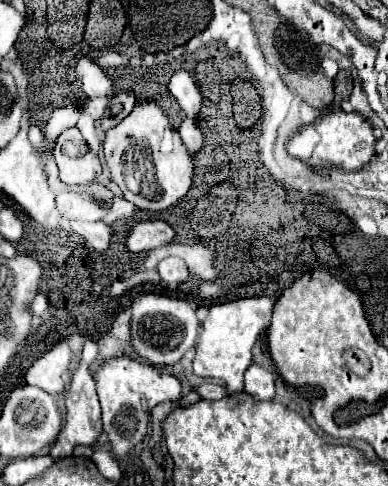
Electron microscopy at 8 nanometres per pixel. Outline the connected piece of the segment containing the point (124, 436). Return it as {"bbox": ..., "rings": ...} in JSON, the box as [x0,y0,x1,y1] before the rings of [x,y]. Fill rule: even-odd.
{"bbox":[95,356,181,458],"rings":[[[117,356],[113,360],[107,360],[101,364],[95,372],[95,382],[97,382],[97,394],[103,410],[103,432],[107,434],[111,442],[111,452],[115,458],[131,454],[145,438],[147,434],[147,416],[149,410],[165,400],[179,402],[181,400],[181,382],[163,372],[157,370],[141,360],[129,362],[129,356]],[[111,366],[111,368],[105,368]]]}

